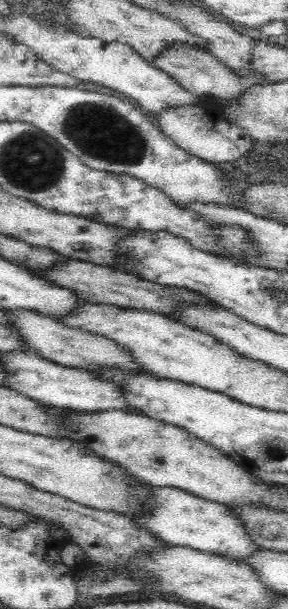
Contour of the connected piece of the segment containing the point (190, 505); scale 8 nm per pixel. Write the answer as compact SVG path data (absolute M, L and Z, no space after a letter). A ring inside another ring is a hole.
M163 487L152 490L151 516L134 518L137 525L151 531L155 537L174 547L184 547L222 558L245 561L257 556L263 549L251 541L243 521L235 517L231 507L199 498L180 488Z

